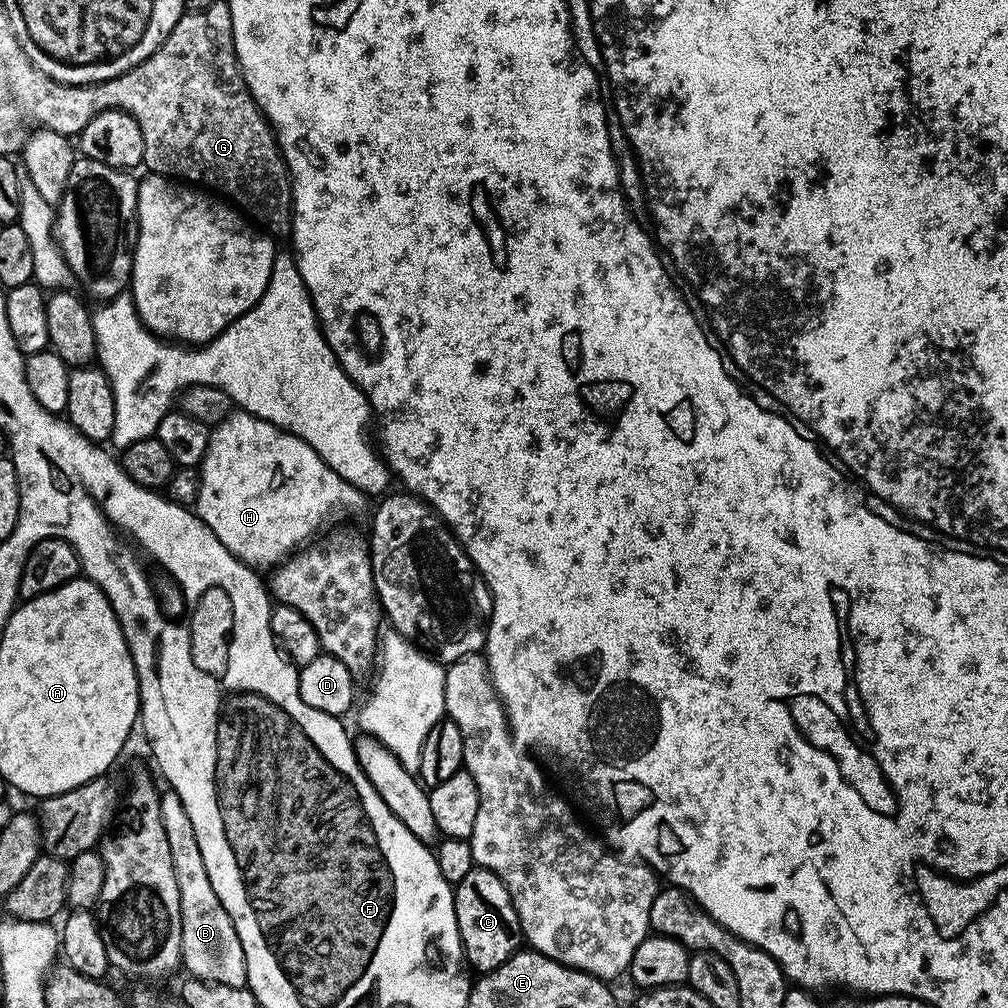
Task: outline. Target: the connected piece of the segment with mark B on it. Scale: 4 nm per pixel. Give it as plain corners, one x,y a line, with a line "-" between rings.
171,790
160,792
160,809
162,827
166,830
166,842
170,842
170,858
174,861
174,878
178,878
178,902
182,910
180,959
183,971
189,977
205,980
208,984
245,987
248,983
248,975
242,942
238,942
238,930
234,930
234,922
230,914
226,914
226,906
218,902
218,894
214,894
214,886
210,886
210,874
206,874
206,862
202,862
202,850
198,850
198,838
194,835
190,814
186,814
186,806
182,806
182,798
178,798
178,794

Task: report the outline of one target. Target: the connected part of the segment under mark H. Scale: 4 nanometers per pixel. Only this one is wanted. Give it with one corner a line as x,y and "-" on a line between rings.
234,410
211,429
206,454
198,467
200,489
194,506
196,515
230,554
253,570
271,569
305,547
315,537
312,535
319,530
320,524
326,523
339,508
344,512
360,512
366,503
364,493
338,478
302,438
243,410

